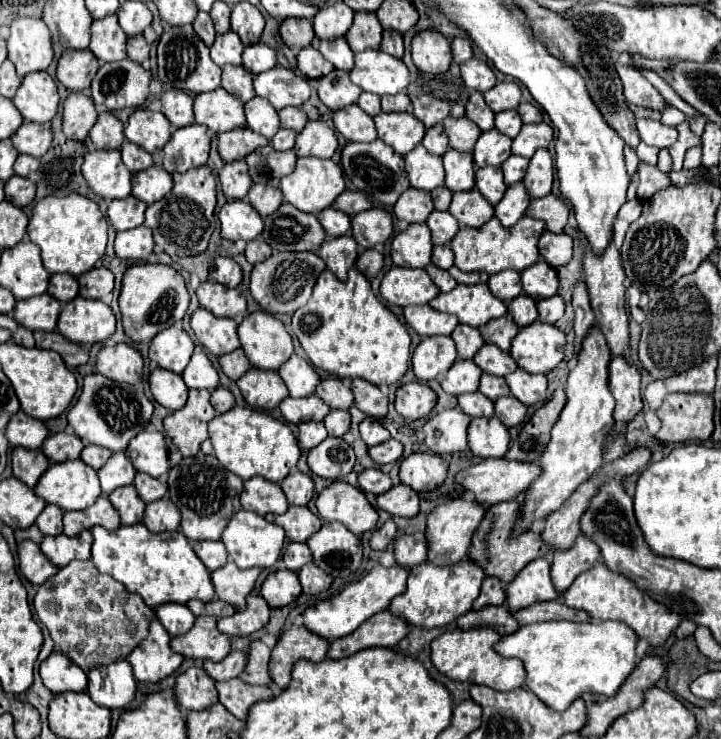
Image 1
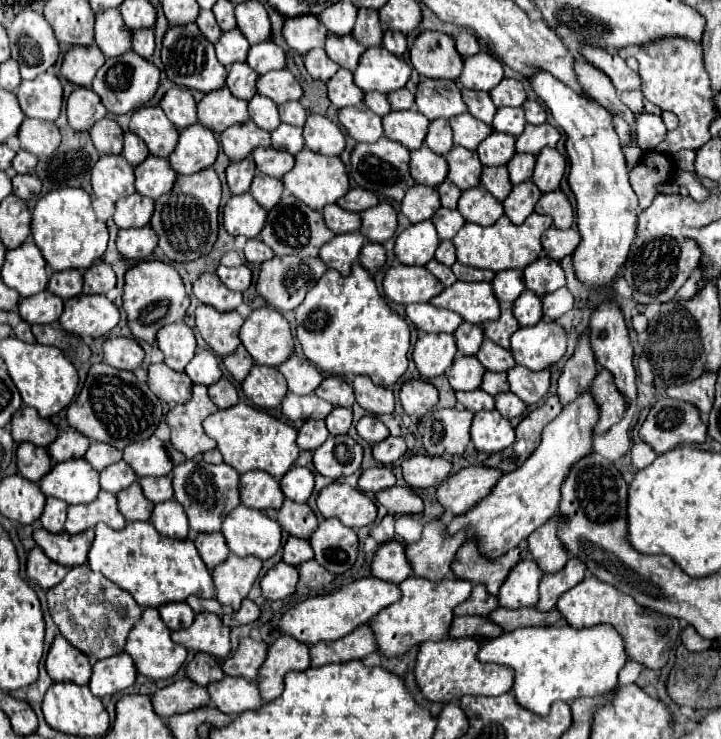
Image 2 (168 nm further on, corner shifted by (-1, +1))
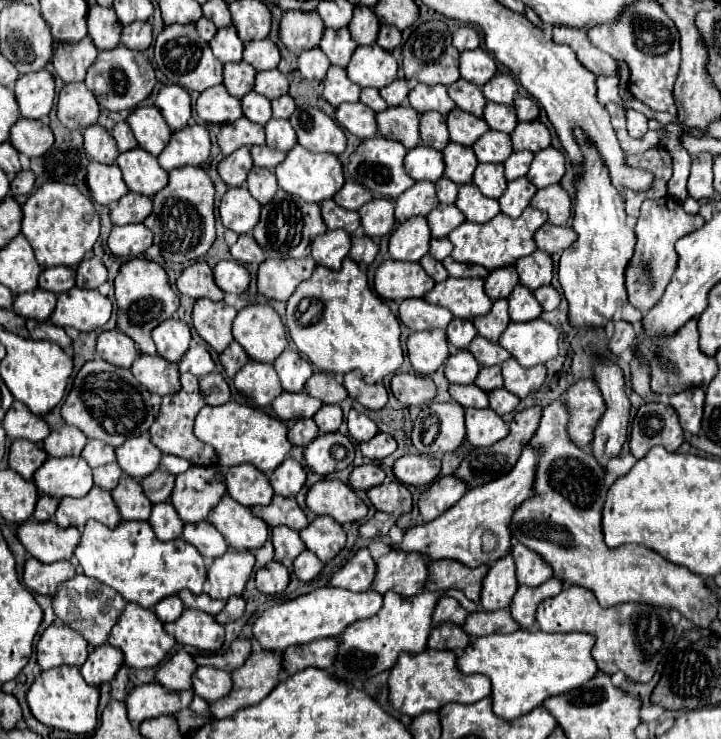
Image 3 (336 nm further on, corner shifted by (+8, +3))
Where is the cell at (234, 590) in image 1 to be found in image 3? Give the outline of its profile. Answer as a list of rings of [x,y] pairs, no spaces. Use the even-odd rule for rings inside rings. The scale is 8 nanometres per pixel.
[[[250,551],[242,553],[224,553],[214,559],[208,569],[208,595],[212,599],[226,601],[228,597],[240,595],[246,587],[246,581],[254,567],[254,555]]]

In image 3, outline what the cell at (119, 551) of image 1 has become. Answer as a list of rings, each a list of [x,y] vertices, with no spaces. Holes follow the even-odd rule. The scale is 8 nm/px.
[[[90,519],[78,543],[78,563],[88,577],[102,581],[116,589],[126,601],[138,603],[146,609],[182,589],[190,589],[194,595],[200,595],[206,581],[202,555],[198,555],[198,551],[184,539],[166,543],[158,541],[146,521],[120,521],[110,529]]]

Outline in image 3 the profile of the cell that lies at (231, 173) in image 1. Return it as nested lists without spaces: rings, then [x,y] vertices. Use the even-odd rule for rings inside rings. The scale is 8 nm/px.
[[[242,147],[242,149],[234,151],[232,155],[228,155],[218,165],[218,173],[220,173],[222,181],[228,187],[240,187],[240,185],[244,185],[250,169],[252,169],[252,157],[250,157],[248,147]]]

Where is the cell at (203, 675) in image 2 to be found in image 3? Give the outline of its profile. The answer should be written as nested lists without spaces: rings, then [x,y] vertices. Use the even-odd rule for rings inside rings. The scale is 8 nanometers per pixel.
[[[180,649],[156,673],[156,681],[172,691],[192,689],[192,675],[196,673],[196,669],[198,669],[198,665],[196,665],[194,657]]]

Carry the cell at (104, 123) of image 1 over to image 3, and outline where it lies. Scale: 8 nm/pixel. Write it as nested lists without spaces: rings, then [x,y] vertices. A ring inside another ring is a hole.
[[[90,125],[84,131],[84,149],[94,161],[102,161],[106,165],[114,163],[116,157],[120,155],[116,141],[110,131],[106,131],[100,125]]]

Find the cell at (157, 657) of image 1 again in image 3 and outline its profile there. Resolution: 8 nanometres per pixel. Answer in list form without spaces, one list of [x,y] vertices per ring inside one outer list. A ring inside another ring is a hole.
[[[128,603],[126,605],[126,609],[124,609],[120,621],[114,625],[108,641],[110,641],[110,645],[122,649],[124,661],[132,669],[150,669],[150,667],[156,667],[158,663],[162,663],[170,655],[170,651],[176,645],[174,637],[164,631],[164,625],[158,621],[158,617],[154,615],[154,611],[138,607],[138,603]]]

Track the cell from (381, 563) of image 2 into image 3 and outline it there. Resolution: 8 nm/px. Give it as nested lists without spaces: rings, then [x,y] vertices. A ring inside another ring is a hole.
[[[358,549],[356,555],[332,577],[332,587],[342,587],[348,591],[366,591],[370,589],[376,575],[376,563],[370,555],[370,551]]]

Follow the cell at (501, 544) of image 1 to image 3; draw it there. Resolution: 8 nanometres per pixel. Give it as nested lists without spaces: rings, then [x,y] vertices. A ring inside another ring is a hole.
[[[438,559],[430,565],[430,581],[426,581],[428,591],[446,591],[446,589],[460,589],[464,595],[478,603],[482,591],[482,579],[488,573],[488,565],[470,569],[454,559]]]

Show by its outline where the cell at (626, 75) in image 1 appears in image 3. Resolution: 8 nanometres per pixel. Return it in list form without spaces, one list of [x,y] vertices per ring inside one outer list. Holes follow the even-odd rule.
[[[554,27],[554,41],[556,43],[566,43],[568,47],[572,47],[572,51],[576,53],[578,61],[590,69],[594,75],[614,75],[618,77],[618,63],[606,55],[604,51],[598,51],[588,35],[584,31],[574,31],[568,27]]]

